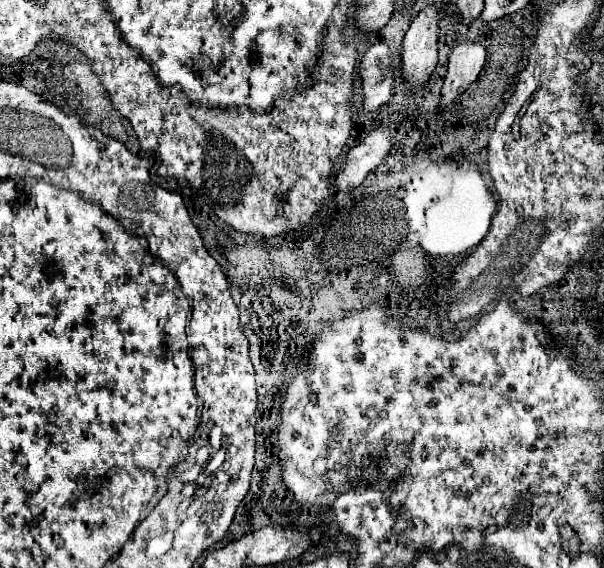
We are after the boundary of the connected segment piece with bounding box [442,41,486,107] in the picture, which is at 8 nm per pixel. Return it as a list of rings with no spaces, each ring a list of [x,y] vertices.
[[[456,41],[448,59],[448,73],[442,85],[442,107],[454,101],[482,71],[486,49],[480,43]]]

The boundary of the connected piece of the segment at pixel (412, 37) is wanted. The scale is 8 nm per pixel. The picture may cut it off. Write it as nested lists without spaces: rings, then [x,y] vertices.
[[[428,5],[412,19],[404,37],[402,75],[412,83],[412,89],[426,83],[438,63],[438,21],[440,9]]]

